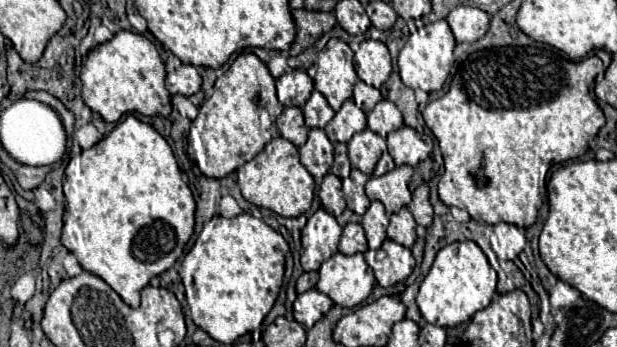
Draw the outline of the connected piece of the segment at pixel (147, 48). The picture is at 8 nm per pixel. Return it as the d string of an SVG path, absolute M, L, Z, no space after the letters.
M131 30L117 32L109 42L93 48L81 70L83 102L103 116L105 122L119 122L125 114L139 112L145 116L169 116L171 96L165 88L165 64L143 34Z

